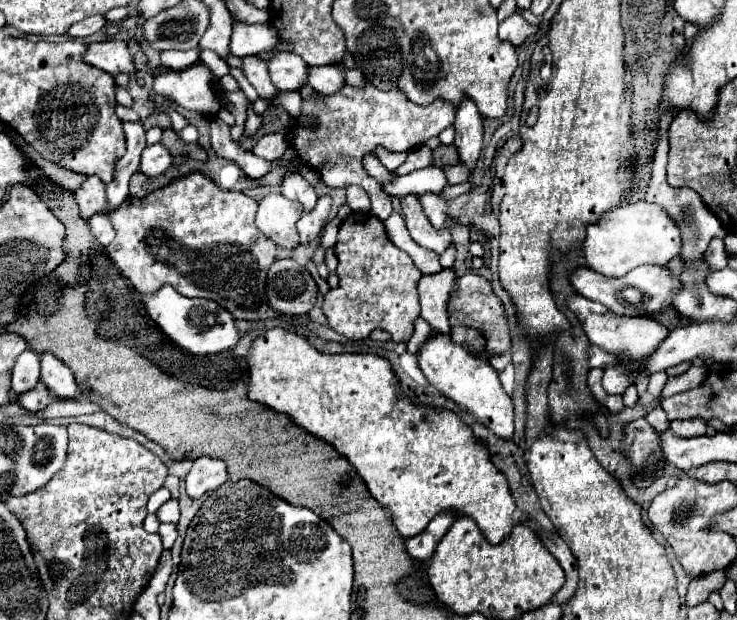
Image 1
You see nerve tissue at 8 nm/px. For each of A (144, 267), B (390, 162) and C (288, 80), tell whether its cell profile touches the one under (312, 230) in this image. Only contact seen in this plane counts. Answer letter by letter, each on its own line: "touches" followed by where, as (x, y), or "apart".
A: touches (309, 242)
B: apart
C: apart

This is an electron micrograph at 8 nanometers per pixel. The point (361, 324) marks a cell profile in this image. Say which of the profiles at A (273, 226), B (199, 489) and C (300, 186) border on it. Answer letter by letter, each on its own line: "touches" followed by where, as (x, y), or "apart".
A: apart
B: apart
C: apart

